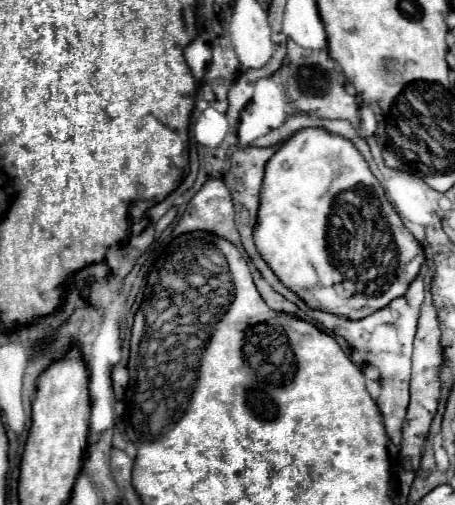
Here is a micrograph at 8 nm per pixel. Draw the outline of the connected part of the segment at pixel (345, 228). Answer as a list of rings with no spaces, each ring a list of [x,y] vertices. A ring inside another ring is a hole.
[[[305,128],[299,130],[295,136],[291,136],[291,140],[287,140],[267,162],[265,168],[265,178],[263,178],[263,188],[261,188],[261,206],[259,206],[259,220],[255,224],[255,246],[259,248],[259,254],[263,256],[263,260],[269,264],[269,268],[275,272],[275,276],[291,290],[295,292],[309,308],[313,310],[321,310],[321,312],[329,312],[329,314],[337,314],[337,316],[347,316],[347,310],[353,310],[353,314],[361,314],[365,310],[381,310],[385,306],[389,306],[393,300],[397,300],[399,296],[405,296],[409,284],[417,278],[419,270],[425,264],[425,256],[423,256],[423,248],[421,244],[415,240],[415,236],[403,226],[401,218],[397,216],[397,212],[393,210],[393,206],[387,202],[385,192],[379,184],[379,180],[371,174],[367,162],[363,160],[363,156],[357,152],[357,148],[349,142],[343,140],[341,136],[331,136],[327,130],[321,128]]]

